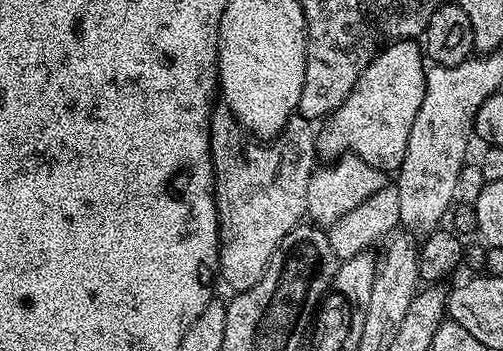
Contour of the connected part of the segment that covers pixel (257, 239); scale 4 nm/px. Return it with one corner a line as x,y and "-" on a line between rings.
219,104
211,112
209,136
211,137
211,162
215,166
215,207
219,209
219,269
217,274
222,281
224,278
232,286
232,291
248,290
253,288
253,284
257,284
257,280
261,280
261,276
266,272
267,265
271,262
271,257
277,252
281,240
285,240
285,236
289,236
289,232
293,232
293,228
300,225
308,217
306,201
309,182
317,169
317,162
315,162
315,158
317,159
317,130
312,119
304,118
302,114
296,112
291,115
278,137
264,144
262,141
252,140
248,132
239,125
230,108
224,104

